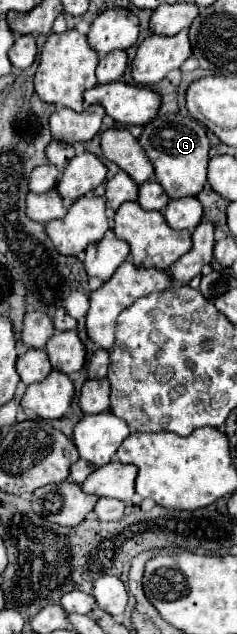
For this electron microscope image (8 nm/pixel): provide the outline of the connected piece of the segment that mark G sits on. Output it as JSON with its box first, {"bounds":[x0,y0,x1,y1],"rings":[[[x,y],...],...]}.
{"bounds":[139,114,211,198],"rings":[[[181,114],[155,116],[149,124],[143,126],[139,144],[155,168],[155,180],[165,188],[169,198],[197,196],[201,192],[207,180],[207,162],[211,146],[205,128],[197,120]]]}

